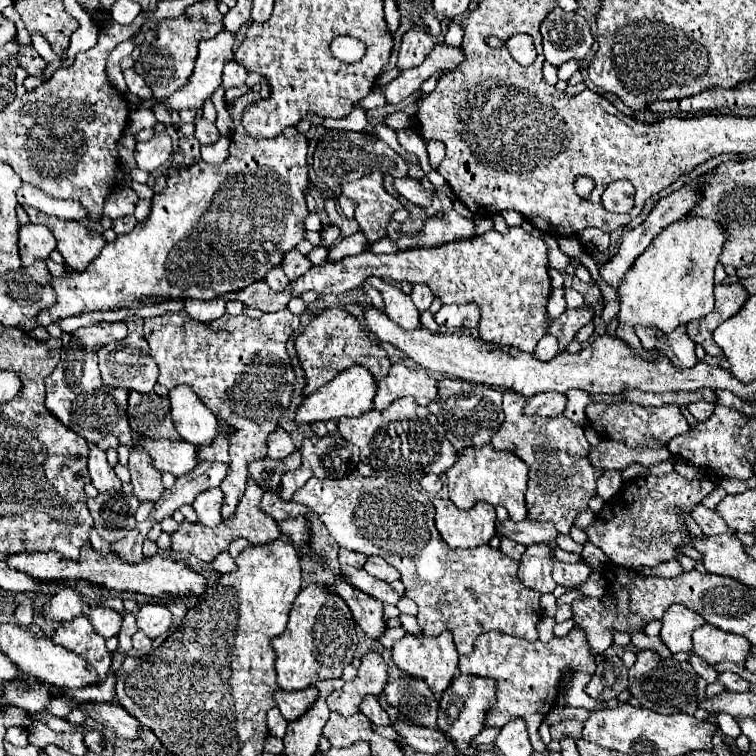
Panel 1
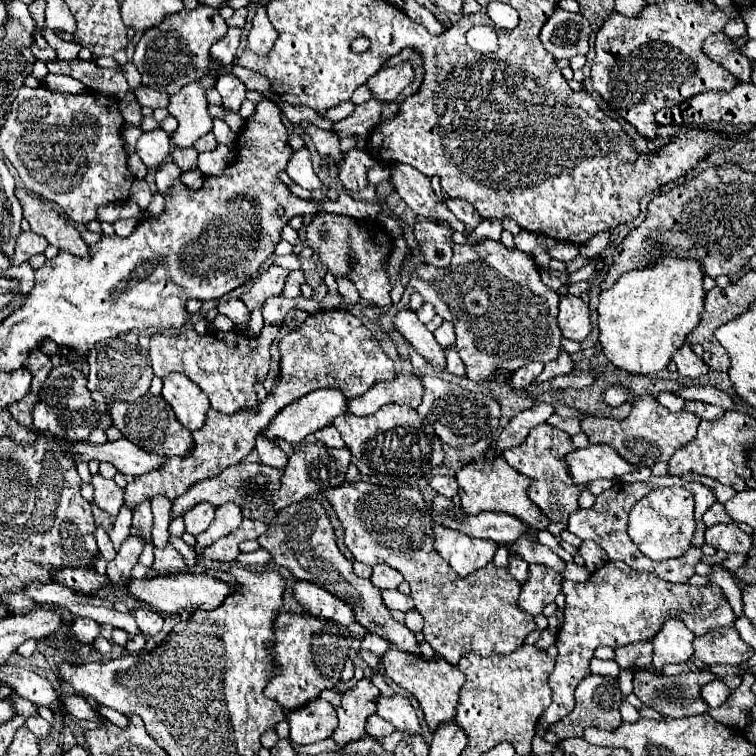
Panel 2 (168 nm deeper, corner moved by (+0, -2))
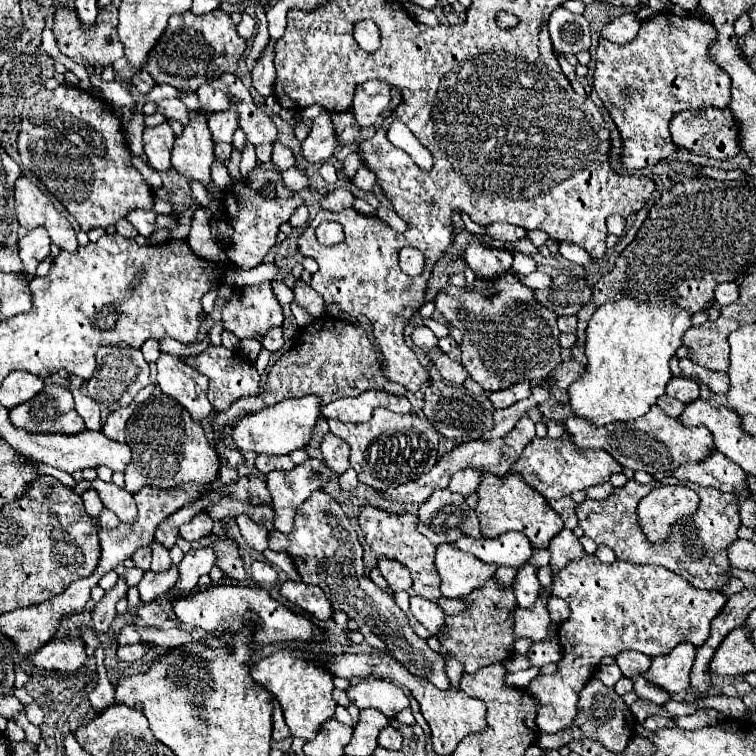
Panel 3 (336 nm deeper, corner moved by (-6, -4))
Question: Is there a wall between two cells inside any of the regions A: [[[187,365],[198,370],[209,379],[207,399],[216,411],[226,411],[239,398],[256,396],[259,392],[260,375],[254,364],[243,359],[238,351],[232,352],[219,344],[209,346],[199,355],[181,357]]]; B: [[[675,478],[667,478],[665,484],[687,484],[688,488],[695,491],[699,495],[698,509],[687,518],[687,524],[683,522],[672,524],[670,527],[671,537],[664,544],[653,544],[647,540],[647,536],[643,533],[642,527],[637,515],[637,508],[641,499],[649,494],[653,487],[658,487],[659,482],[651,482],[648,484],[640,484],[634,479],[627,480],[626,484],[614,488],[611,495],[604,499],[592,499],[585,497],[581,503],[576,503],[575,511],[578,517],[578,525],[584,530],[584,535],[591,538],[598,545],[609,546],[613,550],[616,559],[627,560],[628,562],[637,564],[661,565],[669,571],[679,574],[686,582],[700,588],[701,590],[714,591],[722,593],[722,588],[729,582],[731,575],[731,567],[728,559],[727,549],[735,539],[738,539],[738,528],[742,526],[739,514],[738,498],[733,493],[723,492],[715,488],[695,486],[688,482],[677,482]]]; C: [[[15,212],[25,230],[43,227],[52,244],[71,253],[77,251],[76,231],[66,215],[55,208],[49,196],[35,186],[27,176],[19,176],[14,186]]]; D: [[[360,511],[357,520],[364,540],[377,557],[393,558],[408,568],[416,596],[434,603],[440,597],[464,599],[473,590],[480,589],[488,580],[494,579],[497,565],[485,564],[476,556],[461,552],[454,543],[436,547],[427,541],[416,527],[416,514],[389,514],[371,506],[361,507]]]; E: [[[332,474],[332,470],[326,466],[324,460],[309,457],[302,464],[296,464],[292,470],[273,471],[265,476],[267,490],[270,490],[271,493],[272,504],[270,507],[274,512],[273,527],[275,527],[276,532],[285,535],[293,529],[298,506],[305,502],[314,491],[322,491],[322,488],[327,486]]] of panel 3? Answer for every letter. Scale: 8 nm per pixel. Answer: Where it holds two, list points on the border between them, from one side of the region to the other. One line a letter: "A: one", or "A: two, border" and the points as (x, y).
A: one
B: one
C: one
D: two, border (436, 547), (433, 561), (440, 580), (439, 592), (442, 596)
E: one

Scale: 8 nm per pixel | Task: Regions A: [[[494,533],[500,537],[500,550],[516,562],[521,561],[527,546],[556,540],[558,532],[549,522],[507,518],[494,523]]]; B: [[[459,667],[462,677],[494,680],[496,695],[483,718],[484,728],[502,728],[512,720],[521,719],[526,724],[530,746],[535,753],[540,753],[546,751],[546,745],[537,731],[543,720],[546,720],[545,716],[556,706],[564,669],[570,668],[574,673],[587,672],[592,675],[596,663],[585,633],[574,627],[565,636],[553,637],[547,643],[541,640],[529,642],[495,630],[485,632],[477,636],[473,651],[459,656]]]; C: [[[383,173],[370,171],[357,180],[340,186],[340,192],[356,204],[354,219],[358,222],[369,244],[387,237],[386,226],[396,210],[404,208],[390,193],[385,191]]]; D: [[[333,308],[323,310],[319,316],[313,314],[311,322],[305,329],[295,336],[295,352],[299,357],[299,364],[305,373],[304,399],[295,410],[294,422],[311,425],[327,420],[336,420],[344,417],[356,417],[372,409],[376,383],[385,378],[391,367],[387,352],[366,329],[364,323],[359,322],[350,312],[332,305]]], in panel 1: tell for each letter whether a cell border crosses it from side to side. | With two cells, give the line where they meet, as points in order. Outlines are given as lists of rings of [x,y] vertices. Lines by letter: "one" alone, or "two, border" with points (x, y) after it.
A: two, border (500, 537), (508, 537), (526, 546)
B: one
C: one
D: two, border (376, 382), (362, 365), (353, 365), (339, 372), (304, 397)

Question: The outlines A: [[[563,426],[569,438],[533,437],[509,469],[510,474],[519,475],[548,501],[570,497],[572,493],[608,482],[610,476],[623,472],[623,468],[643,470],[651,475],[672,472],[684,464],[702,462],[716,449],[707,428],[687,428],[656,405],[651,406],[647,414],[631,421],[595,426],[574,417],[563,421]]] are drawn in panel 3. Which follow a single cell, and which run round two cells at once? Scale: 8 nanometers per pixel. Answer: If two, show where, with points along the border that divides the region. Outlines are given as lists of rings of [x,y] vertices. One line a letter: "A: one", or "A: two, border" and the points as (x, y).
A: two, border (569, 437), (580, 447), (599, 448), (606, 451), (624, 467)

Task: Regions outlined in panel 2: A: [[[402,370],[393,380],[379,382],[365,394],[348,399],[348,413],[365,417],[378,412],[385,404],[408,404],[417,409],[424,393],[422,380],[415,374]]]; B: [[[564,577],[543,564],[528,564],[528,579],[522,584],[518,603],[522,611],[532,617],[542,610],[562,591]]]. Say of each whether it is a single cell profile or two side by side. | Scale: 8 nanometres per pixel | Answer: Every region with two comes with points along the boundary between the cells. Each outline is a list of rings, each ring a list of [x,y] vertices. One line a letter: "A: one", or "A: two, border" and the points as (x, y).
A: one
B: one

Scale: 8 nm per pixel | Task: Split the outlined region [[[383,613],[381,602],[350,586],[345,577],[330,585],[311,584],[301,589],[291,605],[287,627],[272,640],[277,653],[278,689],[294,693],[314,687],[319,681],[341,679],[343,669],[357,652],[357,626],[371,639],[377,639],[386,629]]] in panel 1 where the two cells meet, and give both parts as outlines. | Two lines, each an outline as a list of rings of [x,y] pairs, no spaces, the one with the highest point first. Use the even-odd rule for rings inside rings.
[[[341,577],[329,585],[330,593],[336,594],[349,607],[350,617],[354,623],[371,639],[383,636],[386,623],[383,616],[384,608],[381,602],[350,586],[347,578]]]
[[[311,584],[301,589],[291,605],[287,627],[272,640],[277,653],[276,681],[280,690],[294,693],[314,687],[316,682],[341,679],[343,669],[357,652],[357,623],[341,598],[330,593],[329,585]]]

